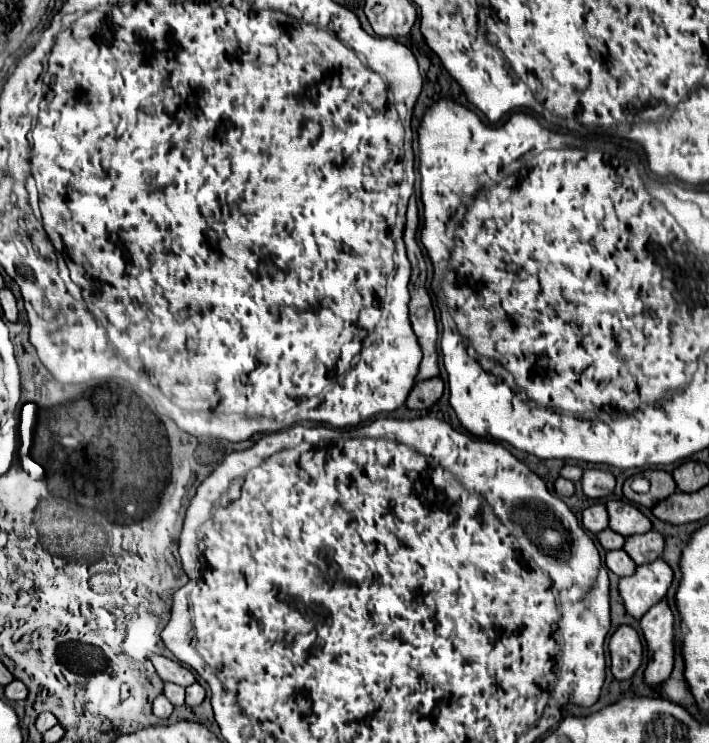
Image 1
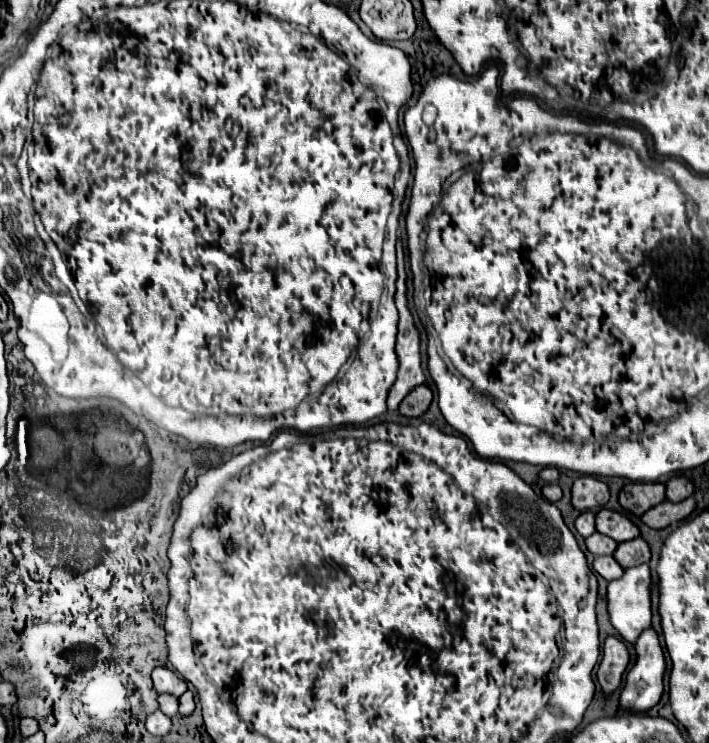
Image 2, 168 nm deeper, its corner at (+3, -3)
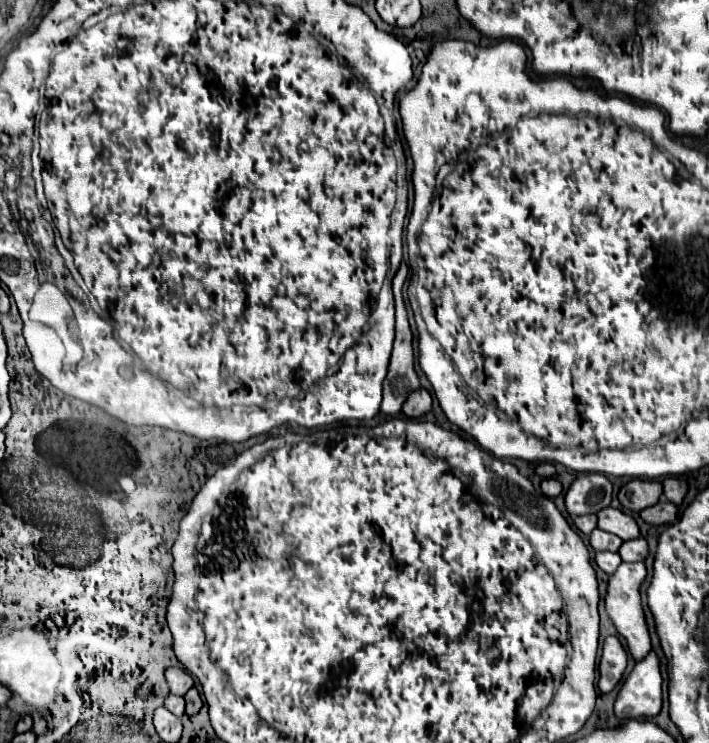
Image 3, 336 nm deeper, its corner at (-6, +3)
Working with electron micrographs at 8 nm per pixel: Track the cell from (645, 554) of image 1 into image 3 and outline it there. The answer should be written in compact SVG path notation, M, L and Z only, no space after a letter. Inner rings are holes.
M635 538L635 540L627 540L621 544L619 552L623 562L643 562L647 558L647 542L643 538Z

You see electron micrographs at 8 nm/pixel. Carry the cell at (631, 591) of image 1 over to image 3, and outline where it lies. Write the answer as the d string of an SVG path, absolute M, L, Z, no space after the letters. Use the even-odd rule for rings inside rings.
M623 562L609 576L609 586L607 586L607 596L605 596L605 612L609 614L617 632L627 640L627 650L635 658L635 662L643 660L651 650L651 640L649 640L649 632L647 632L643 608L641 608L641 596L639 596L639 586L645 580L645 576L647 576L647 570L643 562L635 562L635 564Z

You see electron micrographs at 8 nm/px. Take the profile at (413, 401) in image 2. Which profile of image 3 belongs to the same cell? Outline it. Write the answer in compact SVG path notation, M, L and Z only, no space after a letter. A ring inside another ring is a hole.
M419 388L413 394L409 394L409 398L403 404L403 414L407 418L421 418L429 410L431 410L431 396L425 388Z

